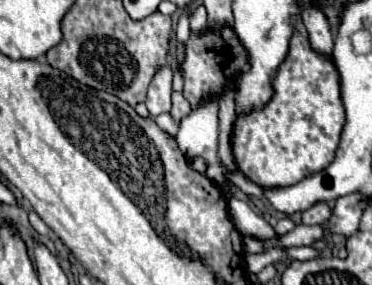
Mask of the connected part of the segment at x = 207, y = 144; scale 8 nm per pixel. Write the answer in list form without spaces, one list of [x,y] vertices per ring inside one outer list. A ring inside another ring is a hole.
[[[217,99],[201,103],[195,111],[191,111],[179,125],[177,143],[185,157],[201,157],[207,163],[207,177],[213,185],[221,187],[225,183],[223,165],[217,157]]]

